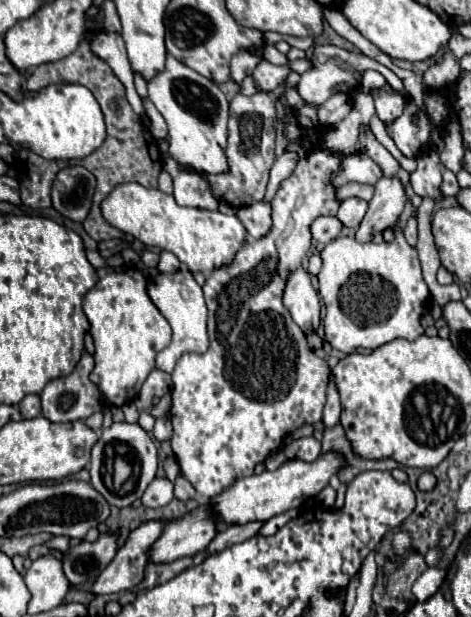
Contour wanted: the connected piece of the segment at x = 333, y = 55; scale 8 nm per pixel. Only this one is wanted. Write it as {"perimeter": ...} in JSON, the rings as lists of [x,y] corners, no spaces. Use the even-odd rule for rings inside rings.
{"perimeter":[[[323,44],[323,46],[315,46],[315,48],[317,48],[321,54],[325,54],[329,60],[327,60],[325,64],[319,64],[319,62],[315,62],[315,58],[311,58],[313,68],[301,74],[301,80],[299,80],[299,84],[297,84],[297,90],[299,90],[301,98],[307,102],[307,106],[295,110],[295,118],[297,118],[299,126],[303,126],[303,128],[305,128],[305,126],[307,126],[307,128],[319,126],[319,120],[317,120],[317,106],[319,106],[321,102],[329,100],[333,94],[339,94],[339,92],[349,94],[349,92],[357,86],[357,82],[361,80],[361,76],[363,76],[365,70],[377,70],[377,72],[381,72],[381,74],[391,82],[393,90],[403,90],[403,94],[409,96],[409,94],[405,92],[405,88],[403,88],[403,82],[401,82],[387,66],[379,64],[377,60],[373,60],[373,58],[369,58],[369,56],[365,56],[365,54],[347,52],[347,50],[337,48],[337,46],[333,46],[333,44]]]}

